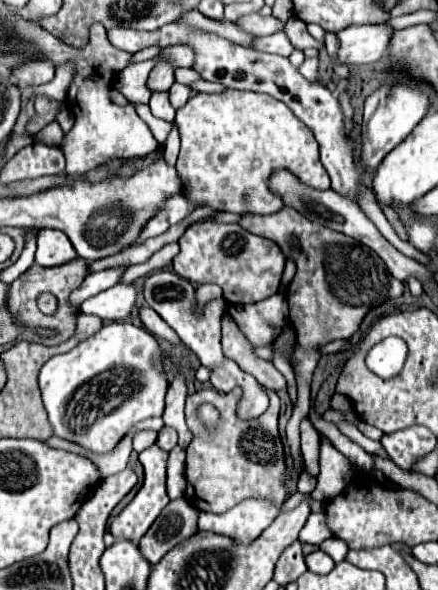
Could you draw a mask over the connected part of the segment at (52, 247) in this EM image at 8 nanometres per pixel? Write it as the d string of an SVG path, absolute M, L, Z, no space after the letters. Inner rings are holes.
M41 230L37 236L35 264L39 266L61 266L77 258L77 252L69 238L61 230Z

